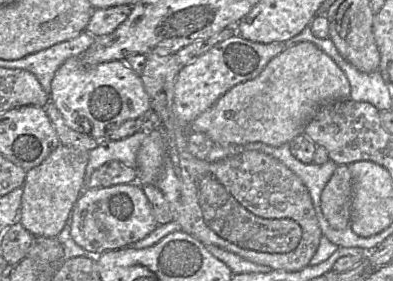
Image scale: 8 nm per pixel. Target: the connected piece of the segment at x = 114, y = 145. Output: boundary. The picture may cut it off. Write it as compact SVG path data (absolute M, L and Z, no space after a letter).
M140 131L121 140L100 140L97 147L89 151L89 160L84 175L85 188L92 173L109 161L119 161L136 169L137 152L147 133Z

